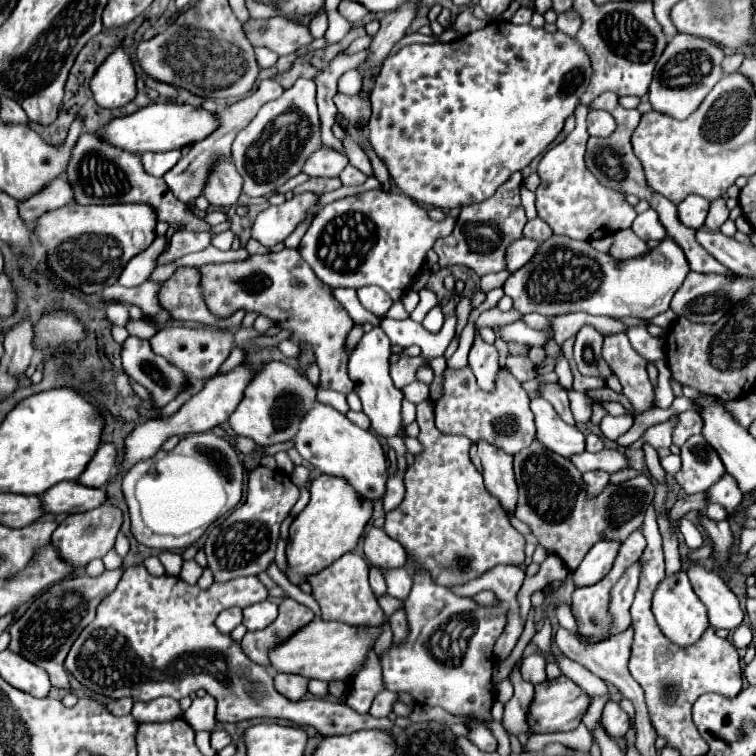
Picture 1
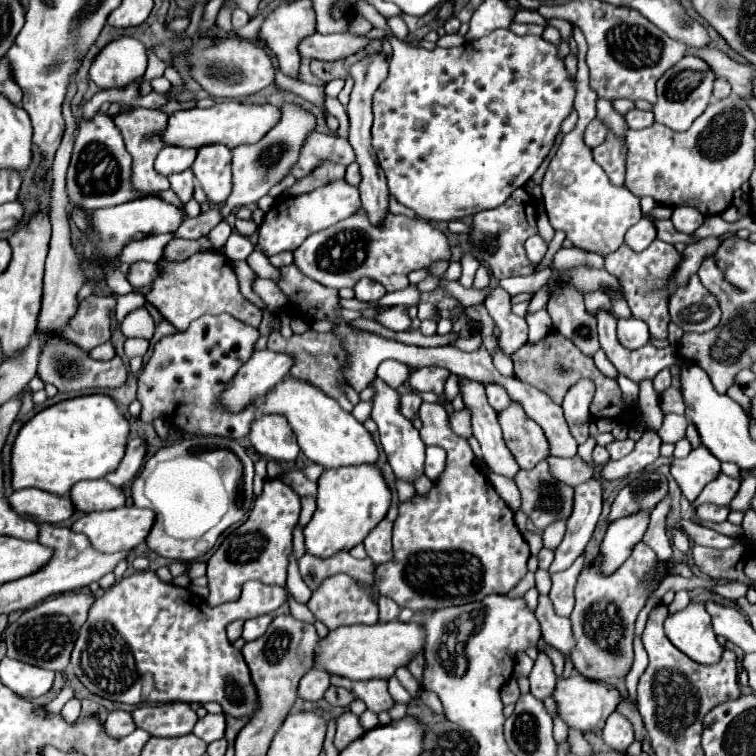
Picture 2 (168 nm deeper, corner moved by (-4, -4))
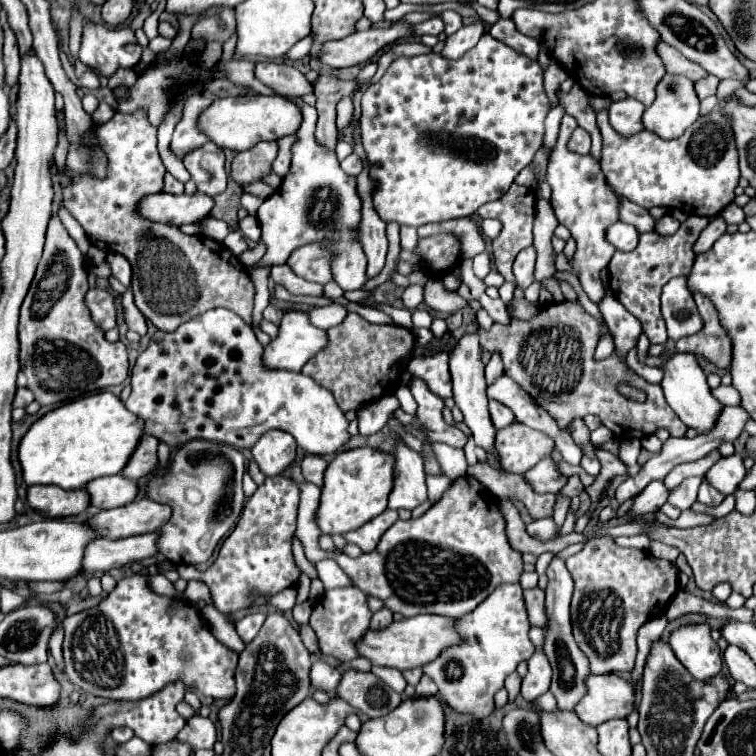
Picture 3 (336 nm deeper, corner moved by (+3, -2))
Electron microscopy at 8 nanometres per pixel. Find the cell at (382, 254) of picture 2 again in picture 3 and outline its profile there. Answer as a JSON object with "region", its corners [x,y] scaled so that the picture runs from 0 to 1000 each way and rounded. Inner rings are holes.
{"region":[[[398,325],[382,339],[380,349],[385,352],[385,357],[393,365],[398,365],[409,373],[430,376],[438,370],[435,341],[438,341],[438,333],[433,333],[422,325]]]}

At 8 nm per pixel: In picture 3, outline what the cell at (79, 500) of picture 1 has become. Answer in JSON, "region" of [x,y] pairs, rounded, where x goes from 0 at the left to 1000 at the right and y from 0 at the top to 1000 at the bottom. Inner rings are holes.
{"region":[[[155,627],[136,630],[115,640],[115,651],[120,653],[120,667],[128,672],[157,672],[176,664],[184,653],[184,643],[179,635]]]}

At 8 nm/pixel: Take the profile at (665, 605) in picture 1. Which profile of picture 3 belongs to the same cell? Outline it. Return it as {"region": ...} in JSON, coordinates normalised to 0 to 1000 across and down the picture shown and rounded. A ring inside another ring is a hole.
{"region":[[[935,825],[901,828],[888,839],[888,860],[896,873],[911,886],[911,892],[933,902],[946,897],[956,886],[956,873],[948,849],[940,844],[940,831]]]}

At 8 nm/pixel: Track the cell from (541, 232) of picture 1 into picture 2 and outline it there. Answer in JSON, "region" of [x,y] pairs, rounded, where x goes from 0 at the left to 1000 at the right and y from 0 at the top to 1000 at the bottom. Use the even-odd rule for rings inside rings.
{"region":[[[706,310],[706,312],[701,312],[701,315],[696,317],[696,336],[698,336],[698,341],[701,341],[706,349],[714,349],[714,344],[717,344],[720,336],[722,336],[722,331],[725,331],[725,320],[722,320],[714,310]]]}

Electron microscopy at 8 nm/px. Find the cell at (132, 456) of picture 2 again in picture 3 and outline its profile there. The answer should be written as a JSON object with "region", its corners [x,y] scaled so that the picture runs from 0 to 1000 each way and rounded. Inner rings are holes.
{"region":[[[192,574],[189,582],[184,585],[181,595],[176,598],[171,614],[163,619],[163,627],[176,632],[176,635],[184,635],[184,632],[200,627],[208,619],[208,614],[210,614],[210,608],[208,608],[208,590],[210,590],[208,579]]]}

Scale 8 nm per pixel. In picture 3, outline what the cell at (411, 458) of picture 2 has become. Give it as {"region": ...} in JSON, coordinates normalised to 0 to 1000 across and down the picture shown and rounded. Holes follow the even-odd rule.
{"region":[[[533,585],[522,593],[522,643],[515,653],[515,672],[528,675],[538,672],[546,675],[557,664],[565,661],[565,643],[562,643],[562,619],[560,606],[554,601],[546,601]]]}

